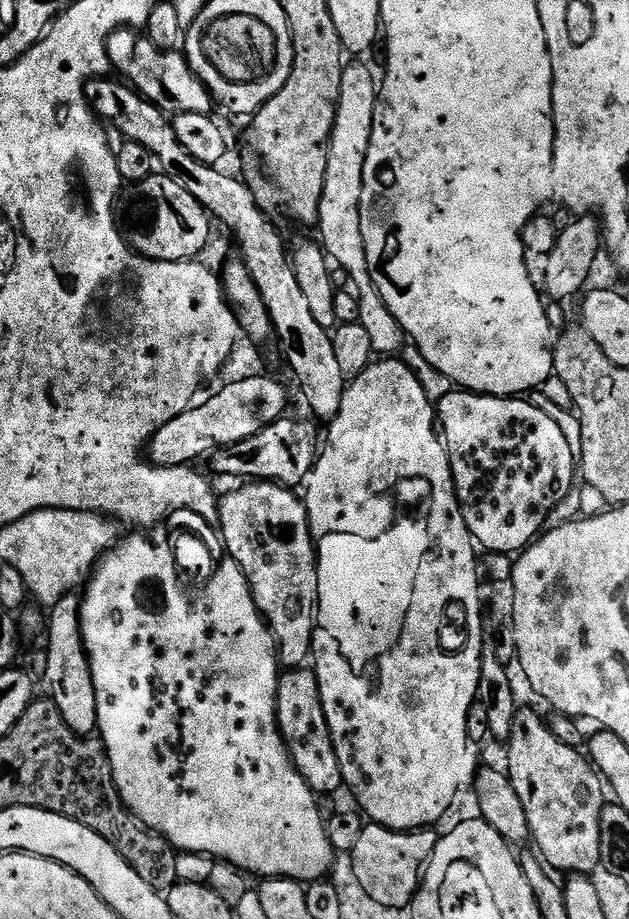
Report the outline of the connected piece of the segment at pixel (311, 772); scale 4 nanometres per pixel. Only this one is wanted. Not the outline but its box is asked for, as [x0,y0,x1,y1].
[276,667,344,794]

